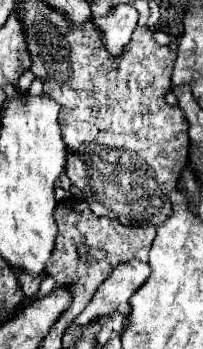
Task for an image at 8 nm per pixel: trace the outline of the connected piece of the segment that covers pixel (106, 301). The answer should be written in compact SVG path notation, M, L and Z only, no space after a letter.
M139 259L119 263L113 269L113 273L99 285L99 289L95 291L87 307L77 315L75 325L83 327L93 319L99 319L115 311L129 313L131 311L129 299L143 285L149 273L151 273L151 267Z

